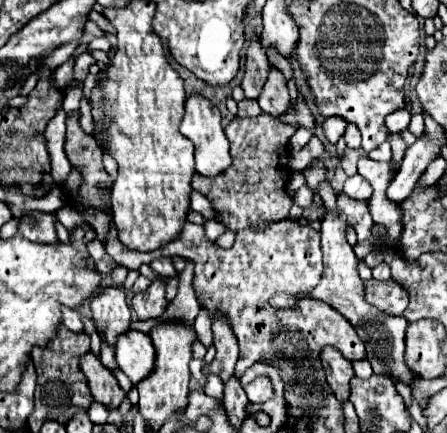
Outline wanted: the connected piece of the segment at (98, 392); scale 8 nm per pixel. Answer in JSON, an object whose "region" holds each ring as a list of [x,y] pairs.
{"region":[[[92,350],[88,352],[88,356],[80,356],[80,368],[84,368],[92,396],[108,408],[118,408],[126,392],[120,388],[114,374],[100,362],[100,358],[94,356]]]}

